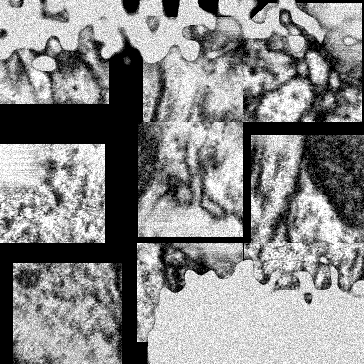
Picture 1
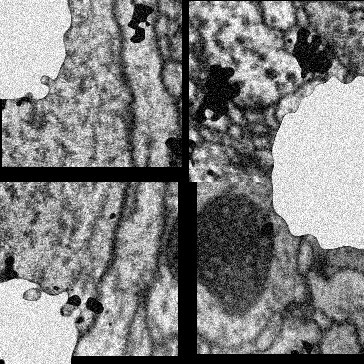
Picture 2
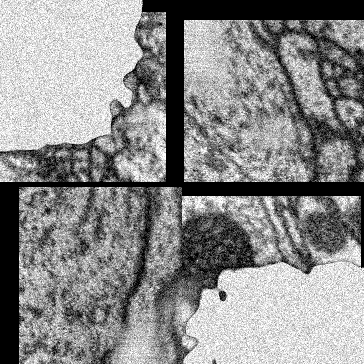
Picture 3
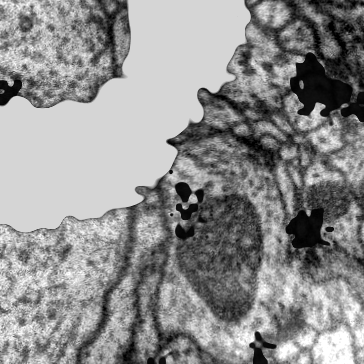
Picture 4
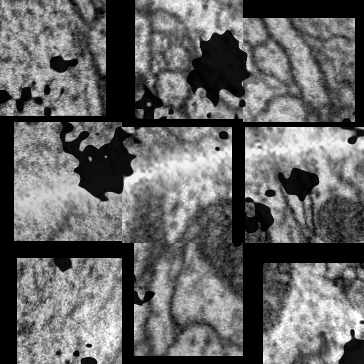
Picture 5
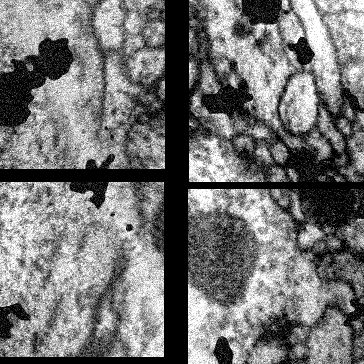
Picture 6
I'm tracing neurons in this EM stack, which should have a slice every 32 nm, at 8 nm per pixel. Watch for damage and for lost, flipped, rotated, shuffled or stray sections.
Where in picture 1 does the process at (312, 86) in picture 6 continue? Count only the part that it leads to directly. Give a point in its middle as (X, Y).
(280, 111)

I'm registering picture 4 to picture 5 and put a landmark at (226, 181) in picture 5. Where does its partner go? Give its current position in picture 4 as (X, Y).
(234, 176)

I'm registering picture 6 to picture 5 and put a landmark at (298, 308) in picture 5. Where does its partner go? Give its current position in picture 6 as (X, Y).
(263, 286)

